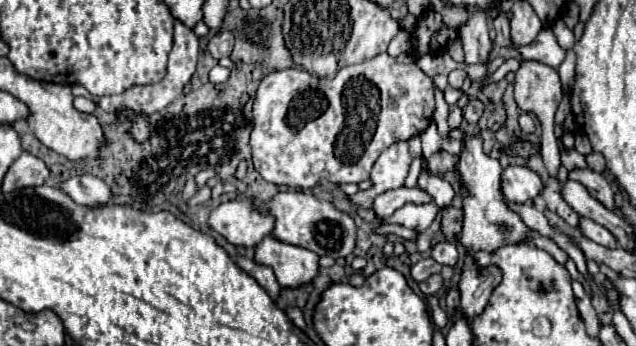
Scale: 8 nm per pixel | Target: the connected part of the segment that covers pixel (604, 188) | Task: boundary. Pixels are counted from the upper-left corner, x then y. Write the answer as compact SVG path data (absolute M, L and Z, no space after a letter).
M575 168L575 170L569 172L569 180L581 182L581 184L589 190L589 194L591 194L593 198L597 198L605 208L615 210L613 190L611 190L611 184L605 180L603 174L597 174L597 172L589 170L589 168L583 168L583 170L581 170L581 168Z

